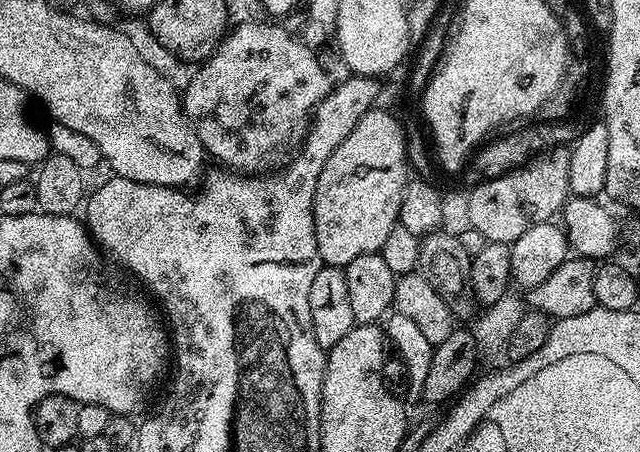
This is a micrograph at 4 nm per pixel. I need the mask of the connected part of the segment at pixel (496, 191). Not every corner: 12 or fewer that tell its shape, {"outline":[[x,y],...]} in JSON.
{"outline":[[563,145],[474,184],[470,227],[515,243],[571,195]]}

